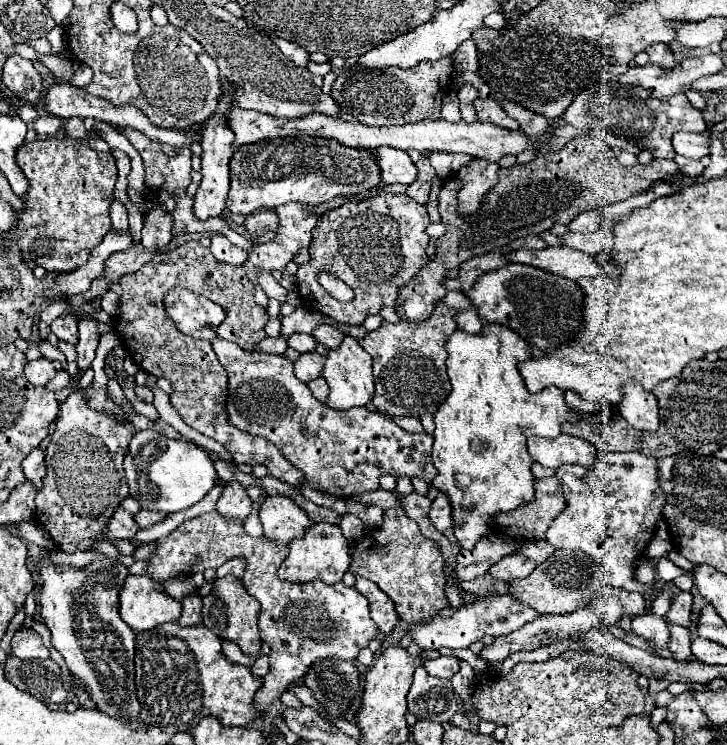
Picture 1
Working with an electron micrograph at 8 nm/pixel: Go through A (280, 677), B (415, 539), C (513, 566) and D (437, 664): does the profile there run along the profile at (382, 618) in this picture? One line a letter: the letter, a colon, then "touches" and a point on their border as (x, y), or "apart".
A: touches (368, 607)
B: touches (382, 591)
C: apart
D: apart

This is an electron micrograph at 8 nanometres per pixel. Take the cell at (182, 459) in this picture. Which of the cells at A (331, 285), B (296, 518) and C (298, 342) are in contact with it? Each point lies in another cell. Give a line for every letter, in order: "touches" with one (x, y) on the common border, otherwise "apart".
A: apart
B: apart
C: apart

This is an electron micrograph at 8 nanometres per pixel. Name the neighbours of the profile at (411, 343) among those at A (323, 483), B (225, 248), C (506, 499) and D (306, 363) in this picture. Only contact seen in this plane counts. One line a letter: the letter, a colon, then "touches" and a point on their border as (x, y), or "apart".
A: touches (385, 415)
B: apart
C: touches (446, 371)
D: apart

